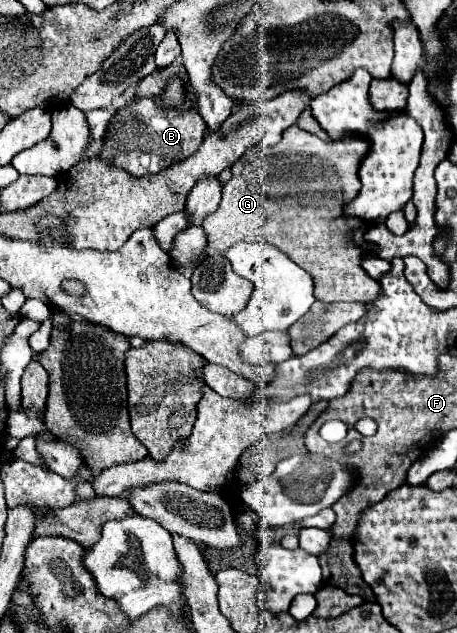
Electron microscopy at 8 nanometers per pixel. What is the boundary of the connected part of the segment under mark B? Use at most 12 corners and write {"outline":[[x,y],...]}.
{"outline":[[135,97],[109,121],[99,159],[145,177],[193,155],[207,135],[197,109]]}

